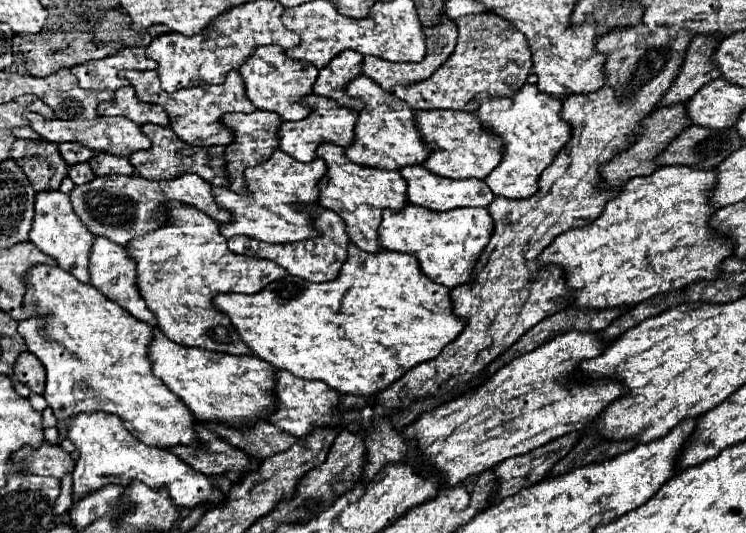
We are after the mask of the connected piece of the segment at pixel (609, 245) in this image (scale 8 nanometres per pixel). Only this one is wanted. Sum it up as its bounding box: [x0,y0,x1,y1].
[538,166,730,310]

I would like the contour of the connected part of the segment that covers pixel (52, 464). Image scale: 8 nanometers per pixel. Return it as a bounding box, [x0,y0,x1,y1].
[12,442,74,478]

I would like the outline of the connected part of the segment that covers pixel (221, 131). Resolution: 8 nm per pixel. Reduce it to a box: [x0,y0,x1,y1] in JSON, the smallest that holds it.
[122,70,254,146]

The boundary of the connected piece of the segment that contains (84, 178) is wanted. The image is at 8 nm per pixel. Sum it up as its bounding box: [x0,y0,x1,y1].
[68,162,94,184]

